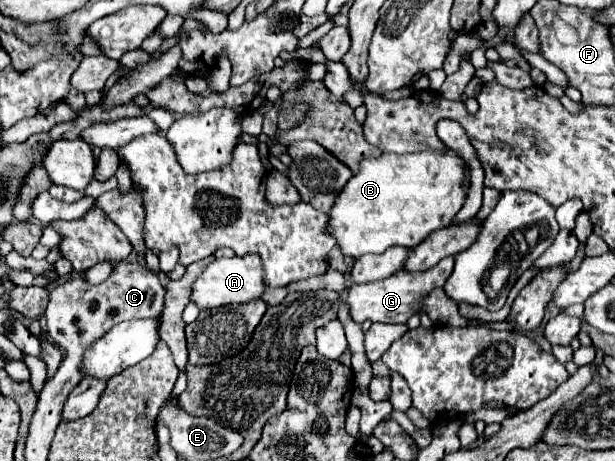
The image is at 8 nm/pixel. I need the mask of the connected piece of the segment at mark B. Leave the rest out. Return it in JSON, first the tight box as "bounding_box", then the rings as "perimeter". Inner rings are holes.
{"bounding_box":[327,151,469,257],"perimeter":[[[423,151],[417,155],[379,155],[377,159],[363,159],[359,171],[335,197],[329,211],[327,233],[335,237],[337,247],[347,257],[361,257],[365,253],[383,253],[389,247],[415,247],[431,231],[449,227],[457,211],[463,207],[469,191],[469,177],[463,159],[455,151]]]}

